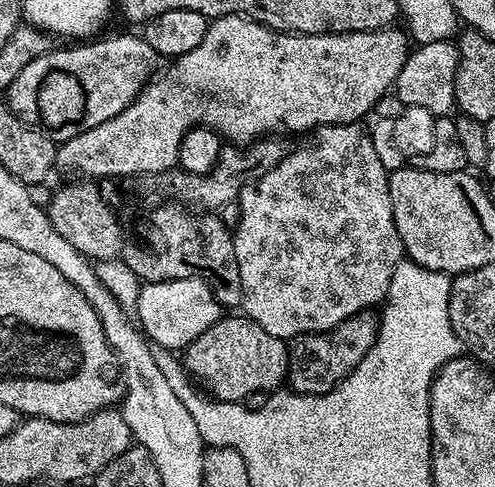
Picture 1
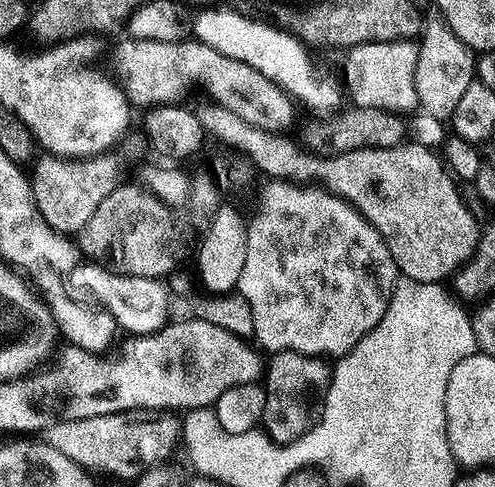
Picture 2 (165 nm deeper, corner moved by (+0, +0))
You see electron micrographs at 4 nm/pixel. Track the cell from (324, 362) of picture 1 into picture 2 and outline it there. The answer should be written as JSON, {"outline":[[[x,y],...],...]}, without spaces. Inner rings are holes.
{"outline":[[[274,352],[267,357],[262,372],[266,394],[263,431],[276,444],[289,444],[316,425],[324,409],[324,399],[332,381],[332,368],[327,359],[301,352]]]}

